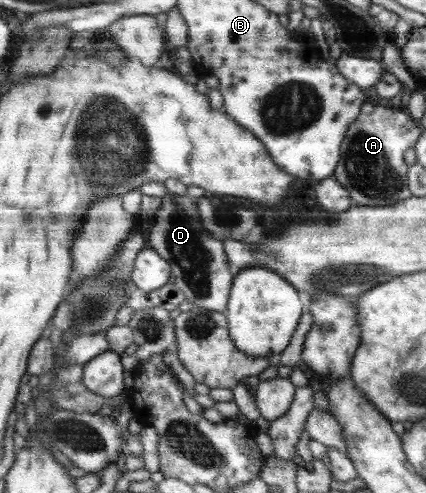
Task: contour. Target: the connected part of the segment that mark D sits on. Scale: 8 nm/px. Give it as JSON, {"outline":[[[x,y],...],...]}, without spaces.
{"outline":[[[187,194],[165,195],[161,207],[147,222],[147,241],[149,248],[169,262],[171,282],[183,291],[187,301],[194,307],[225,313],[234,277],[225,257],[223,242],[211,237],[201,225],[197,198]]]}

